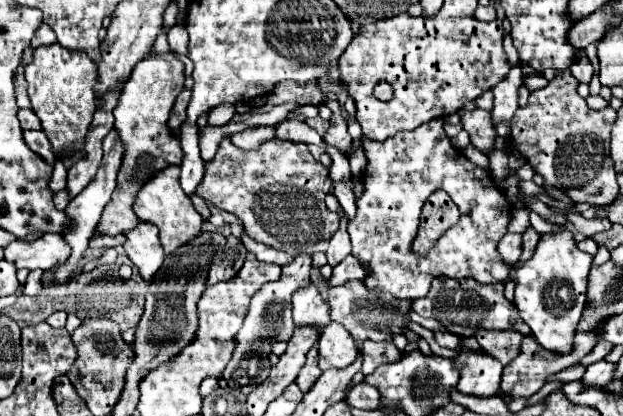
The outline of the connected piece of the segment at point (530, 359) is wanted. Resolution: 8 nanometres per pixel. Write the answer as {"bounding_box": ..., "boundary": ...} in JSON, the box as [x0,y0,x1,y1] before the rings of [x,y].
{"bounding_box":[502,337,594,397],"boundary":[[[524,337],[522,353],[504,367],[502,373],[502,393],[510,397],[530,397],[546,381],[548,375],[554,375],[570,365],[576,365],[584,355],[592,351],[594,345],[574,345],[568,357],[556,355],[540,347],[534,339]]]}

